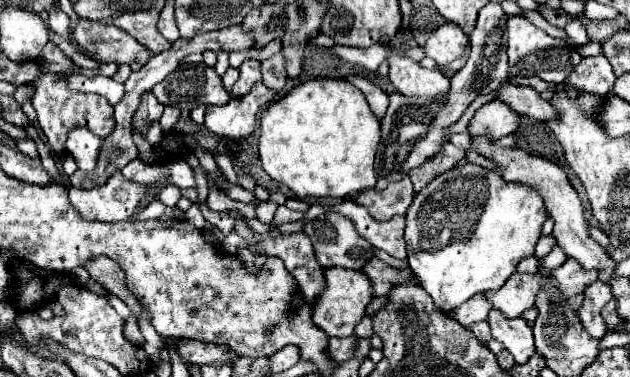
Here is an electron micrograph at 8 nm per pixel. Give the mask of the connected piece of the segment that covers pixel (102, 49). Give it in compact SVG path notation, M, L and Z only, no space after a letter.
M78 18L74 38L78 38L78 42L84 44L84 48L92 52L96 56L96 62L100 64L146 64L146 60L150 60L152 56L152 50L148 50L128 32L112 24L100 24L94 20Z

